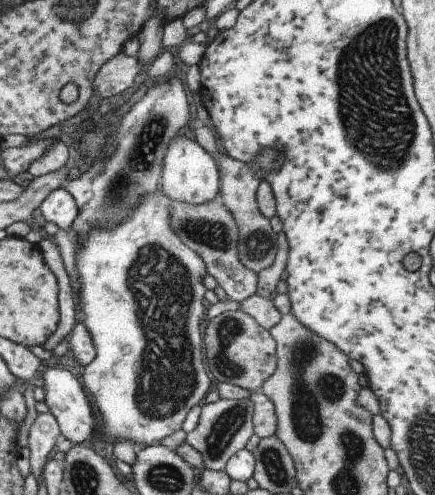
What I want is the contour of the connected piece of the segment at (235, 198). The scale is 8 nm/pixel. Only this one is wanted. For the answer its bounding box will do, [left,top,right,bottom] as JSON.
[193,122,277,274]

